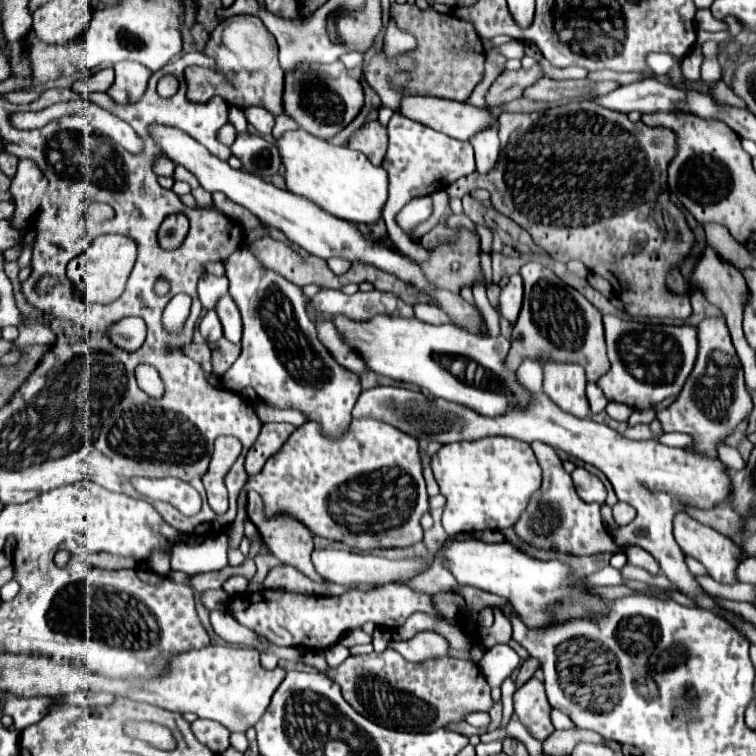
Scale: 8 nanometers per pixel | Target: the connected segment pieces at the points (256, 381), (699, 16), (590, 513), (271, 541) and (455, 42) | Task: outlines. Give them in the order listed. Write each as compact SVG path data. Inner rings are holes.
M242 243L228 259L224 259L226 277L230 281L230 295L236 301L242 323L244 323L244 335L242 335L242 353L234 361L234 365L222 375L222 385L232 391L242 391L246 387L252 387L258 397L262 397L268 405L276 405L280 409L298 409L308 415L310 421L318 421L326 435L338 437L344 433L350 425L350 411L360 395L360 377L354 373L340 369L340 365L330 357L328 349L318 341L314 323L310 321L306 313L308 299L302 293L300 287L292 285L288 279L280 277L276 271L266 269L252 257L248 243Z
M698 9L696 11L696 25L702 31L726 31L726 27L728 27L724 21L714 19L710 9Z
M536 441L532 443L532 451L542 467L542 487L530 501L526 513L522 513L522 517L514 525L518 537L542 549L556 549L560 553L572 553L572 555L616 553L618 545L614 543L612 535L602 523L601 505L580 501L580 497L574 491L570 475L564 471L562 461L552 447Z
M248 493L248 517L250 521L256 525L256 529L260 531L262 539L266 541L270 553L280 559L284 565L292 565L296 569L300 569L304 575L310 577L310 569L312 563L310 563L310 551L314 549L314 543L312 543L312 533L310 529L306 529L304 523L296 521L294 517L288 517L288 515L276 515L276 517L264 517L264 501L258 493Z
M394 5L392 15L402 31L412 33L418 39L418 49L410 53L416 59L418 67L412 73L398 73L396 61L384 63L384 55L376 55L364 71L364 77L380 95L382 103L388 105L392 111L400 111L400 101L410 95L424 95L424 97L444 97L452 101L466 101L474 87L484 77L484 49L468 21L460 21L452 15L442 15L432 7L422 11L416 5Z

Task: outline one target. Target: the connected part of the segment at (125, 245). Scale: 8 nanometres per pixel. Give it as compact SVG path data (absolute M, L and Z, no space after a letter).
M100 235L90 247L68 263L68 279L74 285L76 297L88 303L110 303L114 301L126 285L126 279L136 261L136 243L122 235Z

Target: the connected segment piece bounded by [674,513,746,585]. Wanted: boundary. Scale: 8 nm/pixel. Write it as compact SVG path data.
M678 513L674 517L674 537L676 537L676 543L682 549L682 553L694 557L696 561L700 561L714 581L724 583L724 585L738 583L736 569L746 559L746 555L742 553L742 549L734 541L730 541L722 533L716 533L712 527L702 525L700 521L688 517L688 513Z

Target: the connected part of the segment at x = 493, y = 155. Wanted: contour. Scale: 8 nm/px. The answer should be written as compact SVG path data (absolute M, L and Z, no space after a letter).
M494 127L494 129L486 129L482 133L476 133L472 137L472 147L476 153L476 171L482 175L490 173L500 155L498 129Z

